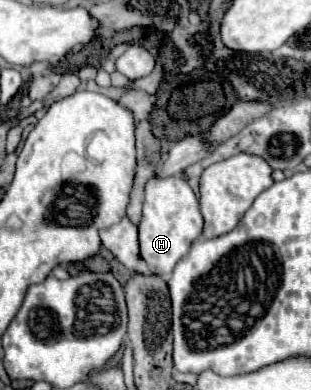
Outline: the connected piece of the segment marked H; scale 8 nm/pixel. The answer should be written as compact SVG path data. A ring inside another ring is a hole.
M153 175L145 185L143 217L139 223L139 251L153 273L169 275L173 265L189 251L189 245L201 235L203 217L199 211L199 201L189 183L179 177L159 177Z

